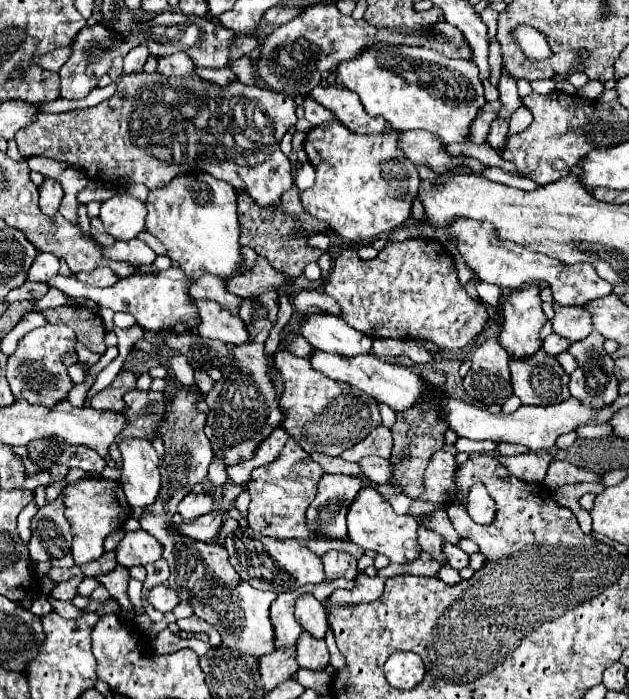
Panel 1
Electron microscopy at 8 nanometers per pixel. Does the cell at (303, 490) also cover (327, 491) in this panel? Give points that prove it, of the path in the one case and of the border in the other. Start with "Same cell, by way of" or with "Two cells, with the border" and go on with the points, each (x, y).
Two cells, with the border (325, 474), (319, 480), (316, 498), (306, 511), (307, 526), (317, 531), (317, 534), (333, 536), (334, 539)

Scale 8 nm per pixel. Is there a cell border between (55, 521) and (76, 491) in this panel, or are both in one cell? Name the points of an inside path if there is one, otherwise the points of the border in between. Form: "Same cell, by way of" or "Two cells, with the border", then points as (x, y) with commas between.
Two cells, with the border (61, 496), (65, 507), (65, 516), (68, 520), (68, 523), (70, 523), (71, 527), (71, 550), (75, 561), (75, 566)

